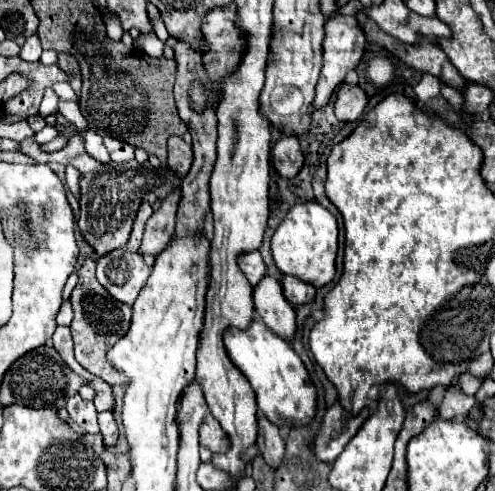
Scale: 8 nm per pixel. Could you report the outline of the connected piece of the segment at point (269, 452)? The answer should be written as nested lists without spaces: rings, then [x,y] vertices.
[[[264,415],[258,417],[258,441],[256,441],[260,453],[264,455],[266,463],[276,469],[284,457],[284,441],[278,433],[278,425],[268,421]]]

